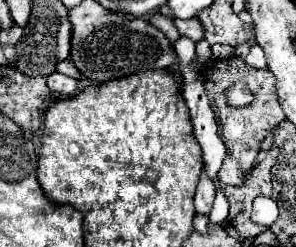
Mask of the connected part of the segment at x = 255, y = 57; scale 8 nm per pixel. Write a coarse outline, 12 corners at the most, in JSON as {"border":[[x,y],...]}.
{"border":[[259,44],[251,46],[245,62],[267,68],[267,58]]}

